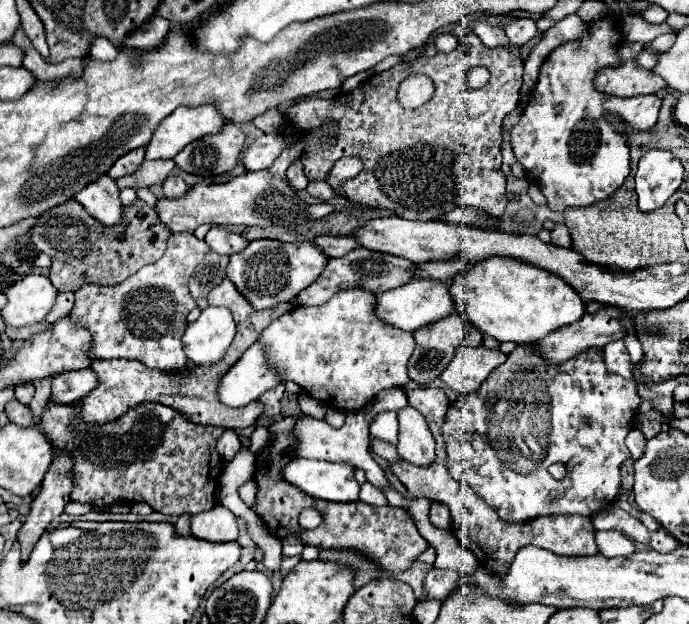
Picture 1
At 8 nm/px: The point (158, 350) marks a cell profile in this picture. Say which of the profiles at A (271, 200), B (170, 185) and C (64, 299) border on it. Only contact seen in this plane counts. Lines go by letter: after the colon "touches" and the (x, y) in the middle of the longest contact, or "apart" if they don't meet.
A: touches (182, 232)
B: apart
C: touches (73, 303)

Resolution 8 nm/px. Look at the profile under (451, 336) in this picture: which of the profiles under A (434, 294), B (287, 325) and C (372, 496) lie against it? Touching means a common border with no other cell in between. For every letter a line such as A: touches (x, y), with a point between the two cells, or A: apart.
A: touches (434, 322)
B: touches (410, 356)
C: apart

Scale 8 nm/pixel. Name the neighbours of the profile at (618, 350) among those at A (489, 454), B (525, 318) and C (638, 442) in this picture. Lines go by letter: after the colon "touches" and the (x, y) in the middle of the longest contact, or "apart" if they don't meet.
A: touches (614, 372)
B: apart
C: apart

